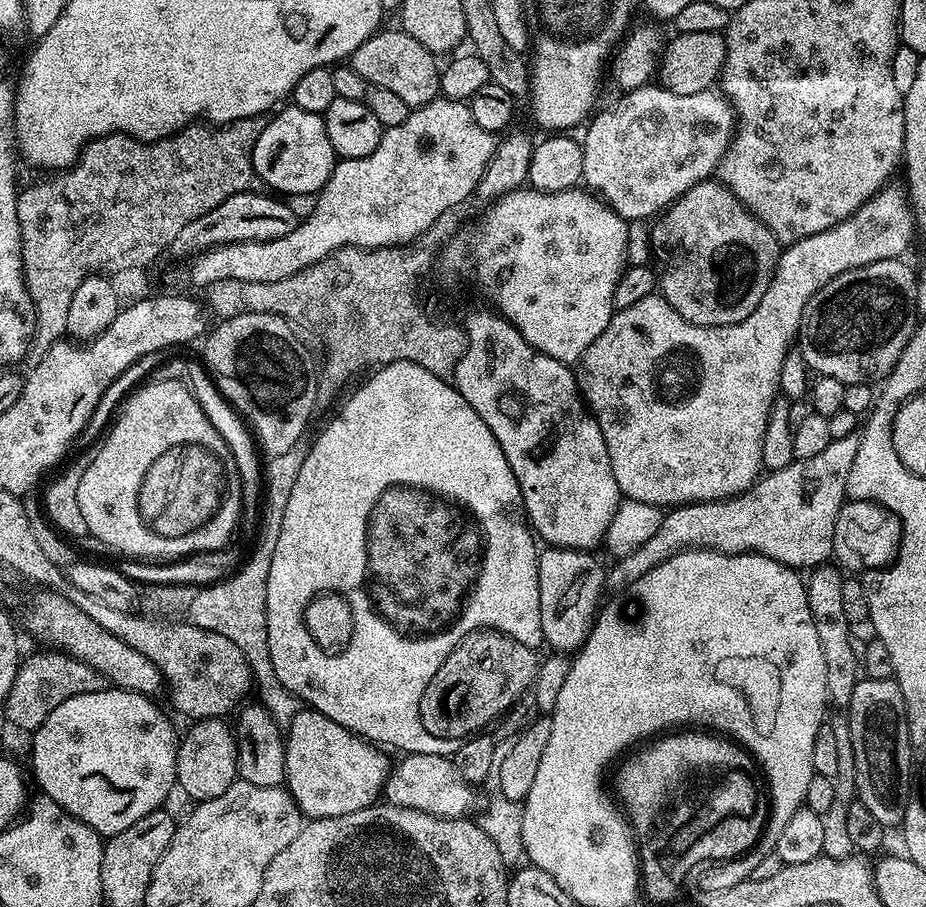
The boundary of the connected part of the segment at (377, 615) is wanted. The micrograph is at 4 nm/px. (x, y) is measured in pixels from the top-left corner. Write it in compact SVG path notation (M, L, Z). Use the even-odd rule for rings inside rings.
M405 360L377 367L372 374L341 406L340 413L321 430L312 449L304 452L302 470L298 470L298 482L294 482L294 491L290 493L290 503L286 506L286 518L282 518L278 546L274 546L274 562L270 562L270 578L266 586L266 626L270 658L274 662L274 674L278 674L278 682L282 682L286 690L290 690L315 712L326 714L326 718L334 718L334 722L346 726L346 730L363 736L377 746L389 744L390 747L397 748L400 754L447 757L455 753L457 741L434 738L434 734L426 730L420 717L422 705L428 695L430 678L438 674L438 666L446 662L450 650L458 646L460 639L478 628L495 628L515 640L543 641L538 606L537 541L528 525L528 514L524 510L518 478L514 478L514 470L510 470L510 462L506 462L506 454L502 454L498 438L490 434L490 426L486 426L482 418L478 418L474 406L470 406L470 402L462 398L460 391L445 377L430 374L430 370ZM340 588L345 588L348 596L352 596L352 604L356 604L356 620L360 620L356 628L360 628L360 632L356 632L356 640L352 640L352 652L348 652L344 660L328 660L328 656L320 656L320 652L312 648L312 640L304 636L304 628L300 628L300 608L304 608L304 600L308 600L308 596Z

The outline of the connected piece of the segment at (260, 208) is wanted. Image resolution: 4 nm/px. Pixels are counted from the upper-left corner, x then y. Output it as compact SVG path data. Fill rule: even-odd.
M249 190L234 194L226 198L226 202L214 206L214 210L202 214L202 218L194 218L194 222L182 226L175 247L192 254L197 250L213 248L218 244L237 244L238 242L262 242L264 244L268 240L290 234L290 230L300 225L301 213L296 213L287 204L289 203L287 199L276 194L269 194L267 191L264 191L265 193L256 191Z

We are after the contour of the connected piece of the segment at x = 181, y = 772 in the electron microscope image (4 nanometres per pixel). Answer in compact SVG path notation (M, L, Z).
M197 719L188 737L179 741L176 750L176 783L192 802L218 798L238 778L236 771L236 737L223 719Z

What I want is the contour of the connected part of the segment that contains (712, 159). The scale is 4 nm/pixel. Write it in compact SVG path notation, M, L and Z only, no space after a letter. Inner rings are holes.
M645 86L624 92L612 109L604 108L600 113L597 111L583 129L583 183L613 212L629 222L644 220L652 215L655 217L679 196L687 194L690 186L694 186L699 180L709 179L719 169L738 124L734 105L723 91L674 94L663 86L652 87Z

